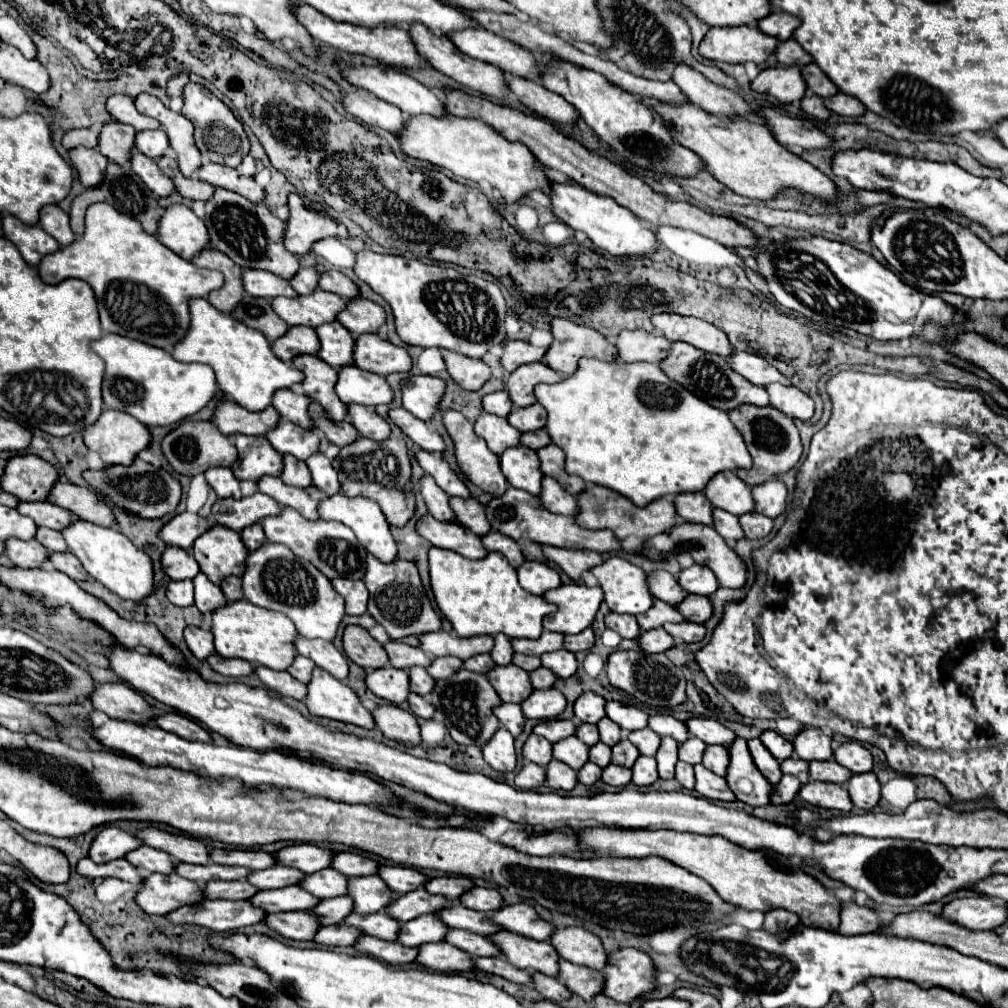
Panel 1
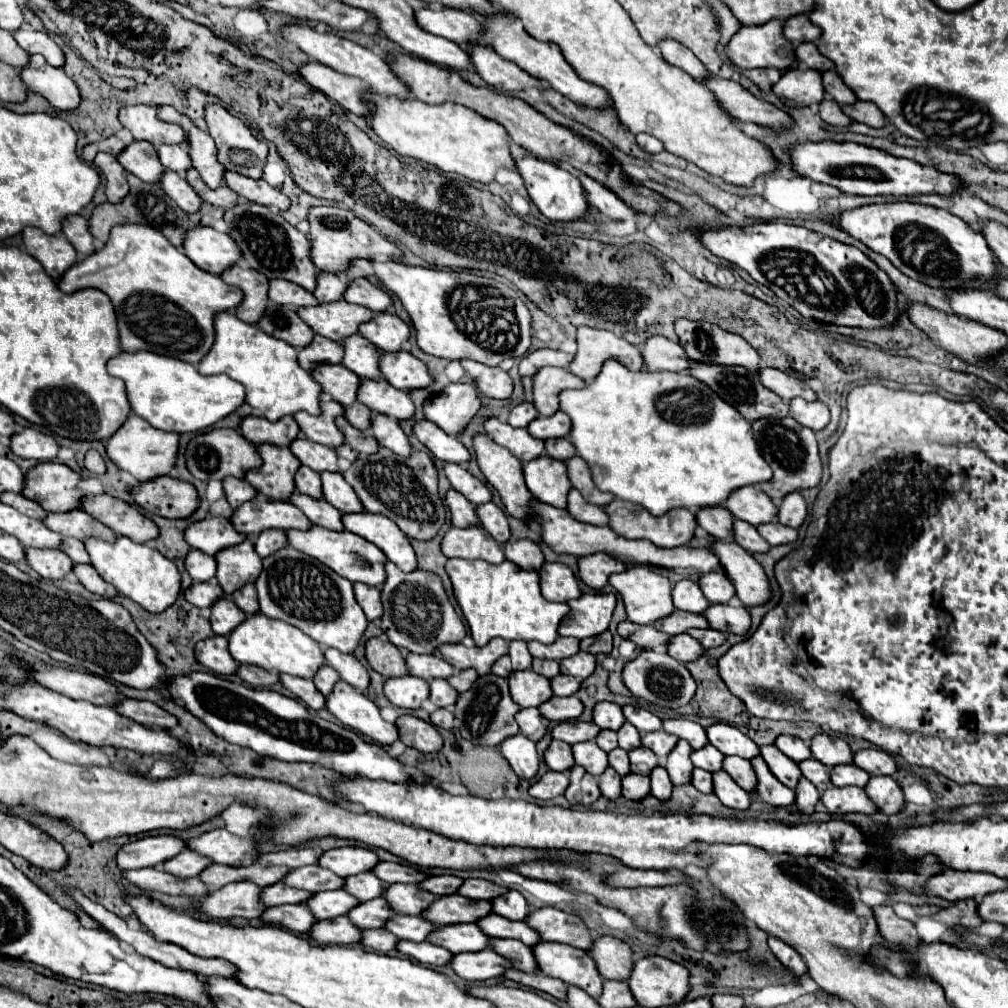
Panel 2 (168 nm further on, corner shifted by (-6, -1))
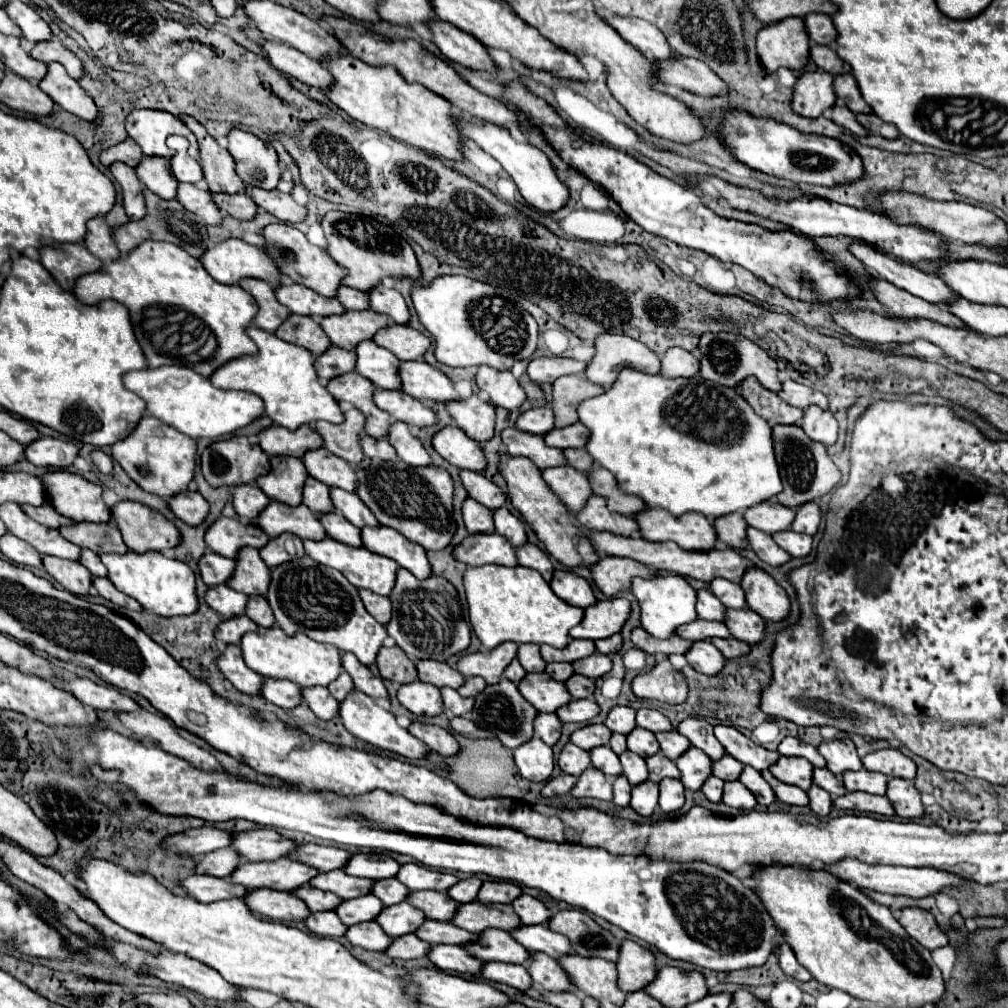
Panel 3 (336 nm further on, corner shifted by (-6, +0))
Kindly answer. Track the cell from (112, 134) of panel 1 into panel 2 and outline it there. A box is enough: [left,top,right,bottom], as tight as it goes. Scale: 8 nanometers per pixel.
[117,140,163,182]

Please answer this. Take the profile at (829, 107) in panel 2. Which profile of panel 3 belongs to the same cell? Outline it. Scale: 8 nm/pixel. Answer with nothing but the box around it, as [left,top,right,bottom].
[831,105,869,137]

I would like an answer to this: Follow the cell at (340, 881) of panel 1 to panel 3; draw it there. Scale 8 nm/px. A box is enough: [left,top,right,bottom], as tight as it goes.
[373,879,411,907]

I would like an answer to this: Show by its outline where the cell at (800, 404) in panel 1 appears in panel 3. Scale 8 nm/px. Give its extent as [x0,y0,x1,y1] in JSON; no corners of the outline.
[801,405,839,447]

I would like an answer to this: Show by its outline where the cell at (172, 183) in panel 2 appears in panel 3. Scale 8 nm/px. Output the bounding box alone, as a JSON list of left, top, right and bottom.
[177,183,221,225]

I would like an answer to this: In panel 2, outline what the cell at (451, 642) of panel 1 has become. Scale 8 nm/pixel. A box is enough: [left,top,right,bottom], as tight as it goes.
[439,638,509,674]

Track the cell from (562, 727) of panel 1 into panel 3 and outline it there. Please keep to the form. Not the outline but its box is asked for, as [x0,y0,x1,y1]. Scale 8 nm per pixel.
[571,725,611,751]

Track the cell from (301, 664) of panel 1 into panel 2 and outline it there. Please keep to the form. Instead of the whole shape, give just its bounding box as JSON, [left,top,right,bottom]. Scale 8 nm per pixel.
[313,666,339,696]

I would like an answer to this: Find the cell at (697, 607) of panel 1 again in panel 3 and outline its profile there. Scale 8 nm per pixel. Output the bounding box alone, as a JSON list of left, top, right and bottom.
[725,609,765,645]

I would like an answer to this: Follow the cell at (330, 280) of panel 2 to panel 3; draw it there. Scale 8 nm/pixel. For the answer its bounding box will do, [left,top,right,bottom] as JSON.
[337,287,369,311]

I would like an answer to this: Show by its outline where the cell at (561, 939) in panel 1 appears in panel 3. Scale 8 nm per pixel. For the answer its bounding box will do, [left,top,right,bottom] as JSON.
[617,941,657,993]

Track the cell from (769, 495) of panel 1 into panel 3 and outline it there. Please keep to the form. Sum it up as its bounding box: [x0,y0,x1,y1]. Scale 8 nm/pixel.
[793,501,821,535]

